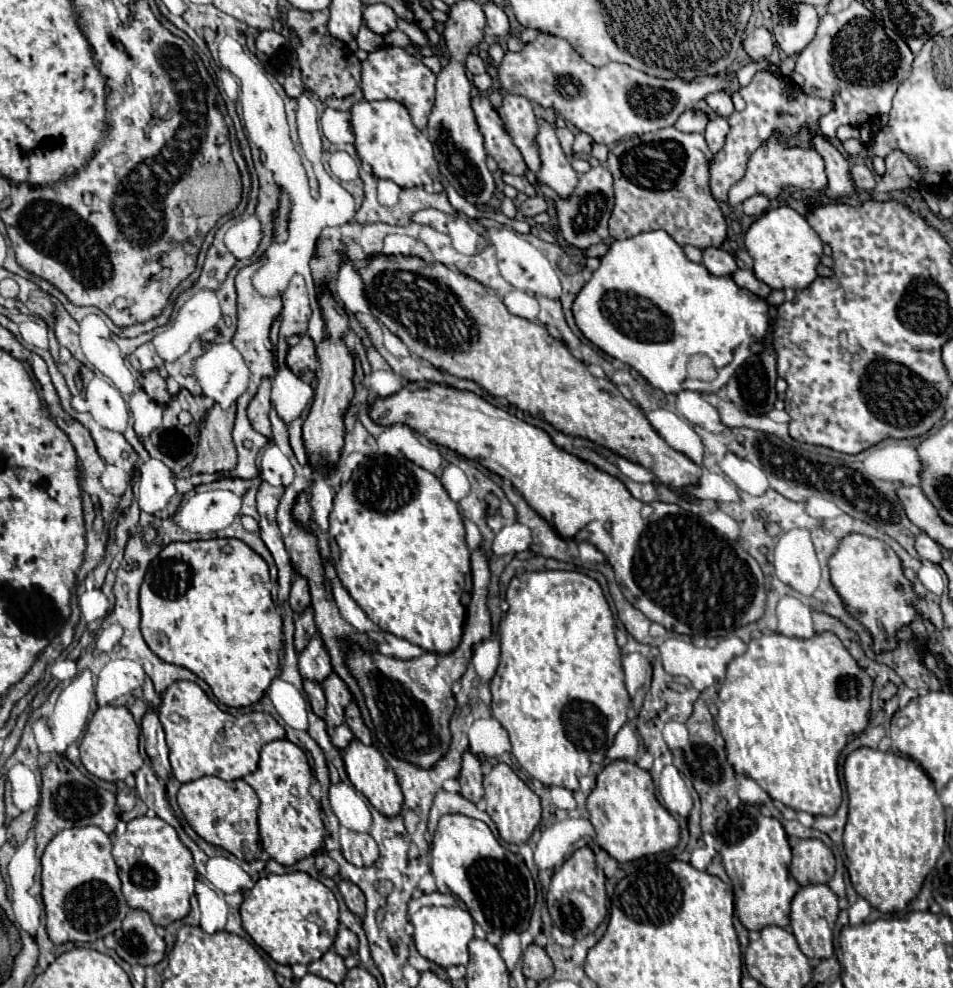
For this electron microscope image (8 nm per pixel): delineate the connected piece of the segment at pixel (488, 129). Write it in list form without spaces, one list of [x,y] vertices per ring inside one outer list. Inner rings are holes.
[[[475,96],[471,100],[471,108],[475,112],[477,124],[481,128],[481,134],[485,138],[485,150],[495,158],[501,172],[523,176],[527,166],[519,152],[519,148],[513,144],[511,136],[507,134],[507,128],[497,114],[497,110],[491,106],[487,96]]]

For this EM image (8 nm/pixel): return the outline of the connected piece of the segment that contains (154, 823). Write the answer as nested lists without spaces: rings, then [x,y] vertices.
[[[139,816],[131,820],[125,834],[117,836],[113,844],[113,858],[119,866],[119,878],[123,882],[123,896],[127,904],[149,912],[155,926],[169,926],[189,914],[189,898],[193,896],[193,884],[197,880],[193,856],[179,840],[175,828],[165,820],[157,816]]]

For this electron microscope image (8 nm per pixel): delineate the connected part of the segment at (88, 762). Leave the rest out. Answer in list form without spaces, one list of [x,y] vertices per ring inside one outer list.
[[[99,706],[87,724],[79,752],[83,766],[101,780],[119,782],[129,774],[135,774],[143,764],[143,758],[139,754],[139,726],[135,724],[131,712],[125,706]]]

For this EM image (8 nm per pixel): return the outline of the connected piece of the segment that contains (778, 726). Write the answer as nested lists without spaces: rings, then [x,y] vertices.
[[[769,632],[769,634],[763,634],[761,638],[751,640],[747,644],[747,652],[729,662],[727,676],[725,676],[723,684],[721,684],[719,700],[717,700],[719,714],[717,714],[715,722],[719,726],[719,732],[725,738],[725,750],[727,750],[729,764],[735,768],[737,774],[743,774],[743,776],[749,776],[749,778],[757,780],[759,786],[773,800],[779,800],[779,802],[783,802],[785,806],[789,806],[793,810],[803,810],[803,812],[809,812],[811,816],[821,816],[821,814],[831,816],[831,814],[835,814],[839,804],[841,804],[841,786],[839,786],[839,778],[837,778],[837,758],[839,758],[841,750],[845,748],[845,744],[867,728],[867,724],[869,724],[869,706],[871,706],[871,690],[873,690],[871,676],[865,674],[865,670],[853,660],[853,656],[847,652],[843,642],[833,632],[821,632],[821,634],[815,634],[815,636],[807,638],[807,640],[789,638],[789,636],[783,636],[783,634],[777,634],[777,632]]]

